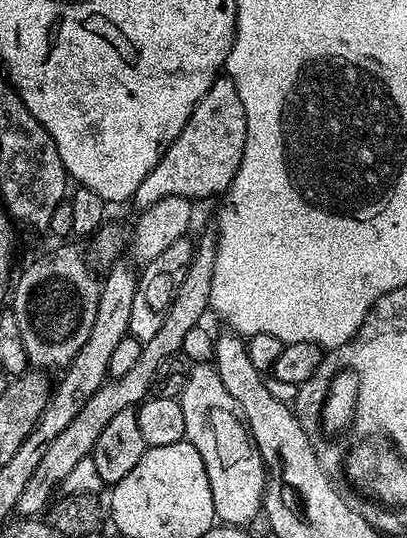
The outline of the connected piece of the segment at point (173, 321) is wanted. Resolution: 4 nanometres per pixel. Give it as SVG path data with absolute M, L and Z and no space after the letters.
M212 234L205 235L192 248L193 260L187 271L187 277L179 285L175 297L169 302L167 317L163 317L163 329L155 333L155 337L144 340L141 353L133 368L128 373L123 373L123 377L118 379L110 378L101 386L99 393L79 409L79 414L55 441L47 448L47 453L39 461L35 468L35 473L27 480L27 489L23 489L23 494L19 496L16 514L21 517L37 517L50 506L54 498L53 490L56 492L62 481L79 465L79 461L90 458L93 450L97 448L99 433L107 429L107 424L128 407L136 408L145 402L147 396L154 390L156 375L160 373L160 366L163 365L172 355L181 355L183 337L187 337L187 332L192 327L198 326L201 319L210 310L209 298L211 297L211 277L215 273L215 257L217 256L217 241Z

